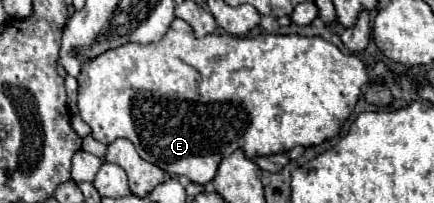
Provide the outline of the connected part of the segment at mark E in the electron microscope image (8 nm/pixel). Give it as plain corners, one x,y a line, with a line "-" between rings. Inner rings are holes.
174,19
168,33
162,37
162,41
156,41
154,45
120,45
118,49
110,49
90,61
86,61
86,65
82,65
80,75
78,75
78,109
82,119
90,125
92,129
92,137
104,145
110,145
114,139
124,137
128,141
134,143
136,151
150,163
162,167
166,173
174,175
186,175
190,181
198,183
198,185
206,185
208,181
214,179
216,169
222,161
222,157
232,155
238,147
246,151
246,155
250,159
256,159
260,155
272,155
272,153
282,153
282,151
290,151
296,145
302,147
310,147
310,145
320,145
326,139
332,139
342,121
352,113
358,97
362,95
362,89
370,83
386,83
394,79
394,71
384,65
384,63
374,63
374,67
366,67
366,63
356,57
356,55
346,55
342,53
336,45
324,41
322,37
314,35
314,37
304,37
304,35
256,35
256,37
234,37
234,35
206,35
206,37
194,37
192,27
182,21
182,19

